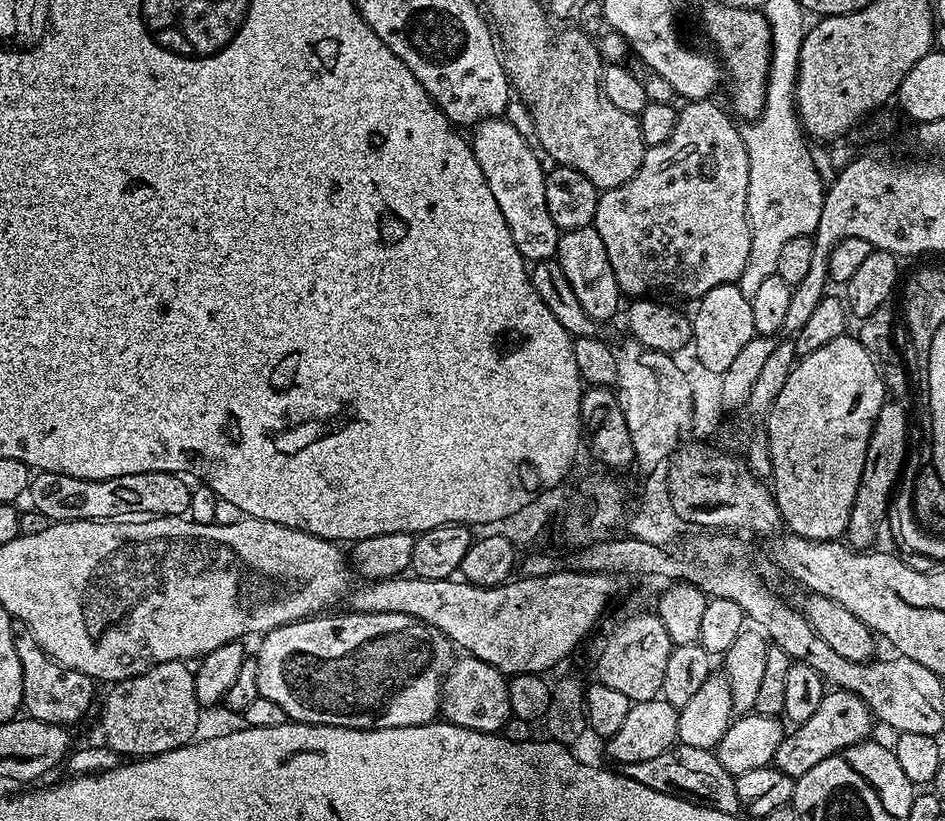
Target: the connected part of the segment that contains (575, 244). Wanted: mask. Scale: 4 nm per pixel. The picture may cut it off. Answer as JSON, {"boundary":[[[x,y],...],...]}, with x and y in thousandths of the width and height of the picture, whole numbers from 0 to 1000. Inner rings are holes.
{"boundary":[[[629,275],[594,283],[586,313],[595,324],[595,334],[599,334],[599,343],[603,343],[603,353],[616,368],[616,378],[629,392],[643,390],[656,375],[658,357],[652,347],[650,329],[646,324],[646,314],[641,309],[641,300],[637,296],[637,289]]]}

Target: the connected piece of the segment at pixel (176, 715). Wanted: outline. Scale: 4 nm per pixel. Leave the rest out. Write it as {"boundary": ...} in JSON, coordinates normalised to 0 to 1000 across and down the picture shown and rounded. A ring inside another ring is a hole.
{"boundary":[[[181,804],[180,806],[171,806],[165,809],[159,816],[154,816],[150,821],[145,823],[139,823],[132,828],[124,828],[117,834],[119,838],[110,848],[110,859],[106,862],[106,887],[110,890],[109,905],[113,910],[117,911],[127,923],[151,923],[154,921],[166,921],[167,918],[176,918],[180,914],[190,911],[195,906],[202,906],[208,900],[210,893],[207,893],[207,886],[212,882],[212,871],[214,871],[214,864],[210,850],[205,845],[205,819],[202,812],[194,804]]]}

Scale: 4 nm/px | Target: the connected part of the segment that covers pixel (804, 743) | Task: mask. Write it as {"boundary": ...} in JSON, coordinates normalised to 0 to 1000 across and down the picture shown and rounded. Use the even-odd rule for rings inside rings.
{"boundary":[[[888,840],[873,842],[870,860],[861,865],[860,872],[853,875],[853,879],[841,883],[831,895],[821,915],[819,934],[839,948],[853,943],[853,938],[866,933],[870,923],[878,923],[884,916],[890,916],[905,906],[913,906],[924,895],[923,882],[925,883],[923,867],[916,855],[908,850],[908,845]]]}

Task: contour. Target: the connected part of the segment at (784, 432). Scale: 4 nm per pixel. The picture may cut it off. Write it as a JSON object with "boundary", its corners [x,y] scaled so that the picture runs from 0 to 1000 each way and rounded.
{"boundary":[[[905,408],[883,412],[838,445],[832,470],[811,502],[818,563],[815,590],[835,649],[858,658],[894,652],[923,520],[935,491],[934,463]]]}

